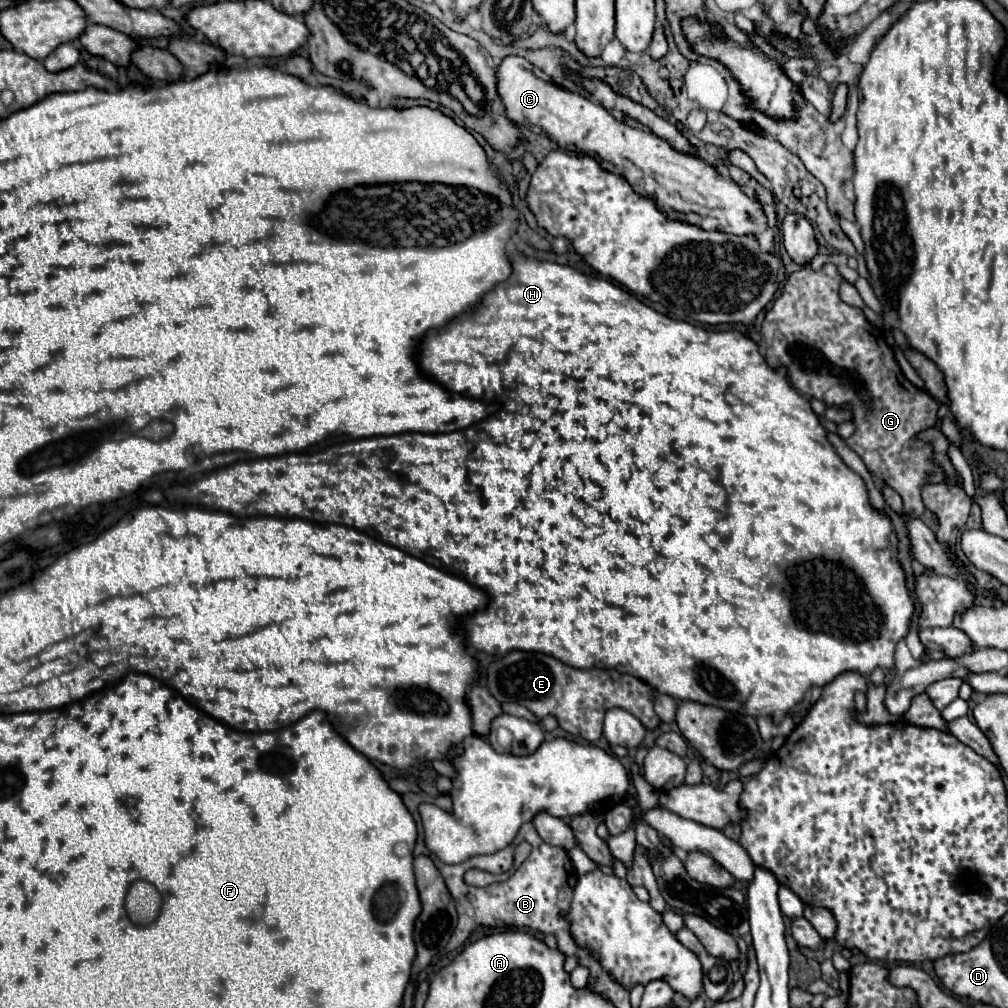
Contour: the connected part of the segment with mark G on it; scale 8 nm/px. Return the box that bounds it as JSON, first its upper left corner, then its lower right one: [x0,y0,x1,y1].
[762,214,944,516]

